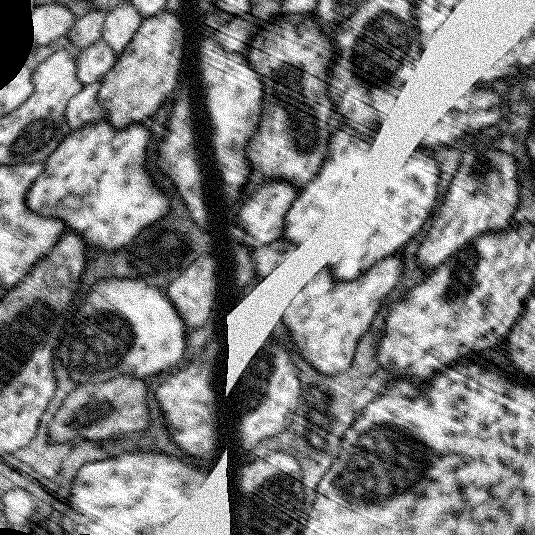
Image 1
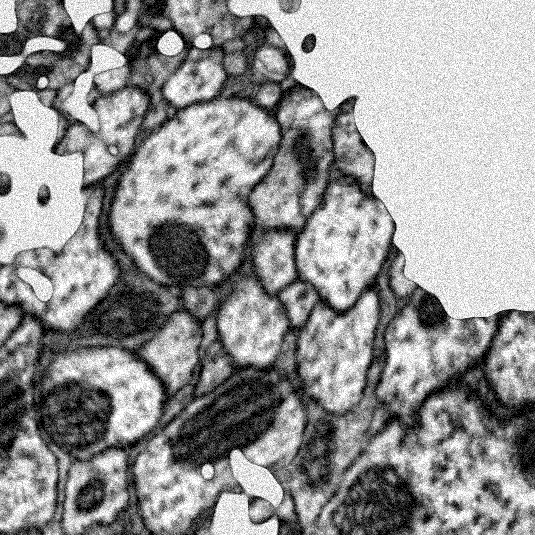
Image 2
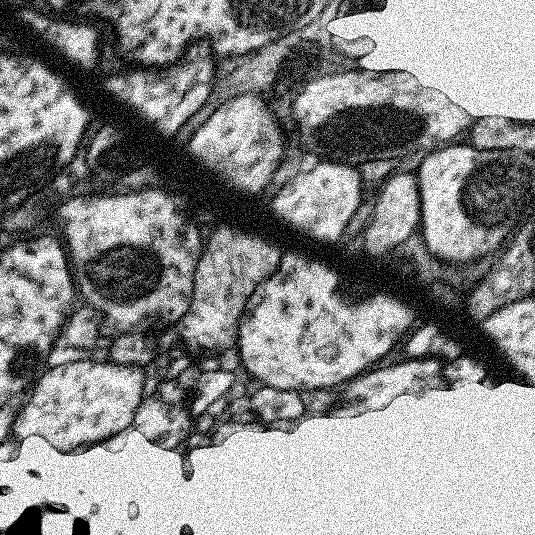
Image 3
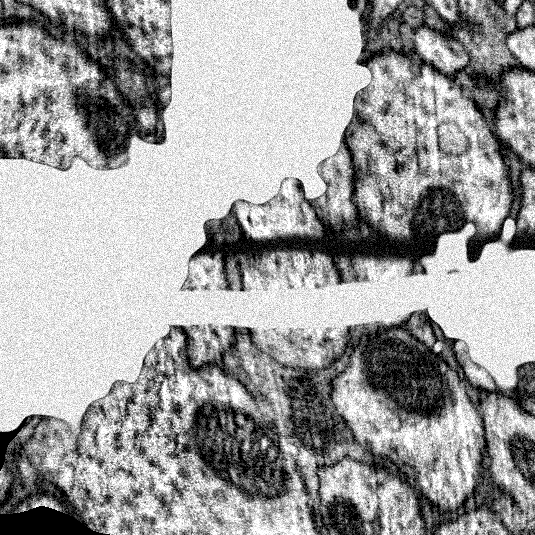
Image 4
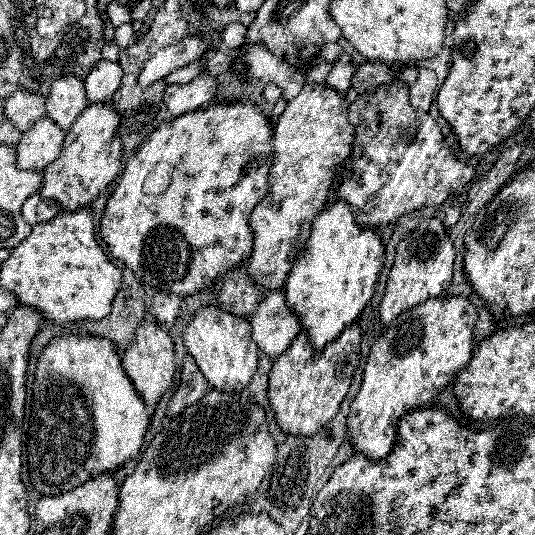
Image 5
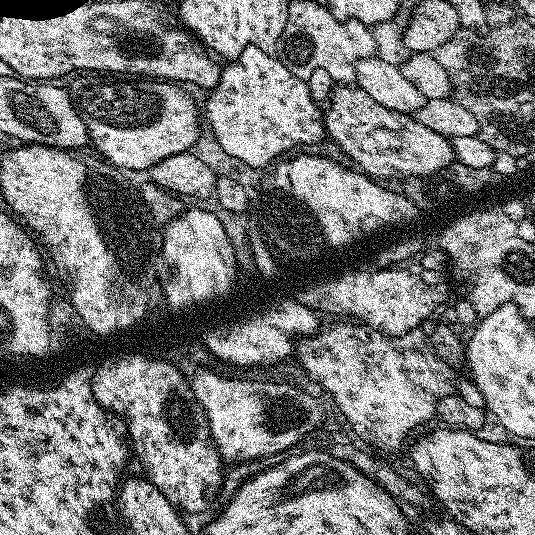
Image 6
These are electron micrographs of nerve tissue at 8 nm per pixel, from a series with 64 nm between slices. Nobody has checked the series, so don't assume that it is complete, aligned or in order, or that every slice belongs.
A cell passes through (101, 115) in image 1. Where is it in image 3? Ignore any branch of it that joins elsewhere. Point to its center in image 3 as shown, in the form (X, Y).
(466, 372)

